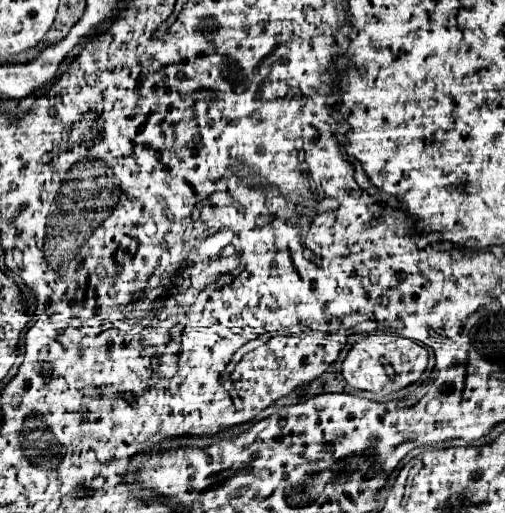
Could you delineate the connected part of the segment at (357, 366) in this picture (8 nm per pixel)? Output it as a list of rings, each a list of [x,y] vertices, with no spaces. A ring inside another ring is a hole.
[[[367,334],[359,338],[347,352],[341,364],[341,374],[347,380],[347,384],[357,390],[371,390],[387,396],[419,380],[425,368],[427,368],[427,350],[421,344],[415,344],[395,334]]]

